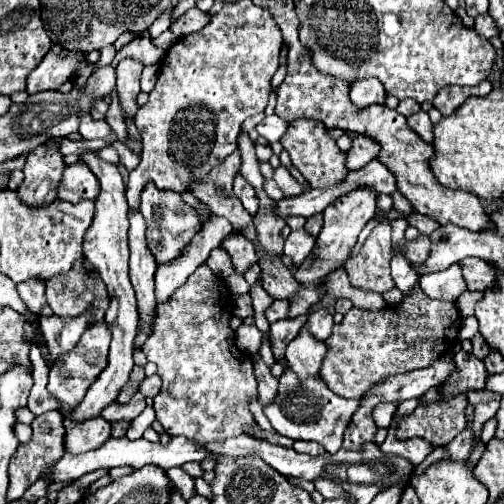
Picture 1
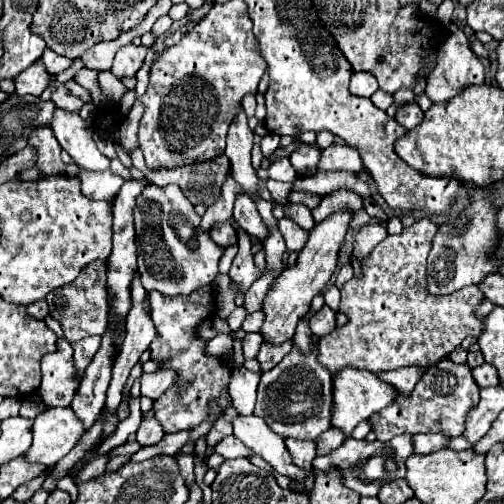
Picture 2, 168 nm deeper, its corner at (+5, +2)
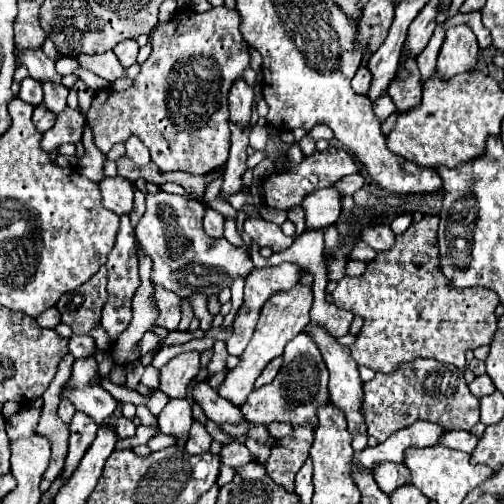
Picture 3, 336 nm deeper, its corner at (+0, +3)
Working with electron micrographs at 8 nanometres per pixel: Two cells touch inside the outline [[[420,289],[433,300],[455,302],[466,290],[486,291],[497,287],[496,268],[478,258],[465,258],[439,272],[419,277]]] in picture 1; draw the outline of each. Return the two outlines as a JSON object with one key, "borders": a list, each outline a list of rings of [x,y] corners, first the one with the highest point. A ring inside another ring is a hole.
{"borders":[[[[471,257],[465,258],[459,263],[467,290],[486,293],[486,291],[494,290],[497,287],[496,268],[491,264]]],[[[460,263],[419,277],[420,289],[433,300],[455,302],[467,290]]]]}

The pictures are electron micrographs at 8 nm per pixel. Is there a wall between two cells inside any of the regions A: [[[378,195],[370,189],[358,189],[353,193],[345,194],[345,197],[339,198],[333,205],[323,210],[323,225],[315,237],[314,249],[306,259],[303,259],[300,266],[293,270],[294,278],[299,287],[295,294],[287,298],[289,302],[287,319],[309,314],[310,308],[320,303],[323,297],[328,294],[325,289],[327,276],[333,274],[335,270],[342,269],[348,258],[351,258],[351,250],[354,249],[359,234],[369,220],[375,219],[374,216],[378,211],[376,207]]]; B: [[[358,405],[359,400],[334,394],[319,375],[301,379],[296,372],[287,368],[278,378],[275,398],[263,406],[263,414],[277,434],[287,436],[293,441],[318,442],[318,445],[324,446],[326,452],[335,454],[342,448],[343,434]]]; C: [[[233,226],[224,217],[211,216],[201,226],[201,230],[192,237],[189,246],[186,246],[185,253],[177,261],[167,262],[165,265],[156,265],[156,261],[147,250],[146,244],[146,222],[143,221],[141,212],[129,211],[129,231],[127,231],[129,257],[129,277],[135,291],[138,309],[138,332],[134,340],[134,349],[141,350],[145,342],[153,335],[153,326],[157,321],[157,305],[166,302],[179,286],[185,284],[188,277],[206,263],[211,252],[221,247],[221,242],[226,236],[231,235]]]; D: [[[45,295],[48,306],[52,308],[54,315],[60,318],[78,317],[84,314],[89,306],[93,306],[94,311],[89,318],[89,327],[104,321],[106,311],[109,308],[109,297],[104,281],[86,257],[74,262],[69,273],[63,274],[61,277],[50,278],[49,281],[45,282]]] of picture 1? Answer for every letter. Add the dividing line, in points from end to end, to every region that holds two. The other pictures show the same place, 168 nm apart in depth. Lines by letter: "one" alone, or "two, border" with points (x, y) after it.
A: one
B: one
C: two, border (157, 265), (154, 273), (154, 295), (157, 304)
D: one

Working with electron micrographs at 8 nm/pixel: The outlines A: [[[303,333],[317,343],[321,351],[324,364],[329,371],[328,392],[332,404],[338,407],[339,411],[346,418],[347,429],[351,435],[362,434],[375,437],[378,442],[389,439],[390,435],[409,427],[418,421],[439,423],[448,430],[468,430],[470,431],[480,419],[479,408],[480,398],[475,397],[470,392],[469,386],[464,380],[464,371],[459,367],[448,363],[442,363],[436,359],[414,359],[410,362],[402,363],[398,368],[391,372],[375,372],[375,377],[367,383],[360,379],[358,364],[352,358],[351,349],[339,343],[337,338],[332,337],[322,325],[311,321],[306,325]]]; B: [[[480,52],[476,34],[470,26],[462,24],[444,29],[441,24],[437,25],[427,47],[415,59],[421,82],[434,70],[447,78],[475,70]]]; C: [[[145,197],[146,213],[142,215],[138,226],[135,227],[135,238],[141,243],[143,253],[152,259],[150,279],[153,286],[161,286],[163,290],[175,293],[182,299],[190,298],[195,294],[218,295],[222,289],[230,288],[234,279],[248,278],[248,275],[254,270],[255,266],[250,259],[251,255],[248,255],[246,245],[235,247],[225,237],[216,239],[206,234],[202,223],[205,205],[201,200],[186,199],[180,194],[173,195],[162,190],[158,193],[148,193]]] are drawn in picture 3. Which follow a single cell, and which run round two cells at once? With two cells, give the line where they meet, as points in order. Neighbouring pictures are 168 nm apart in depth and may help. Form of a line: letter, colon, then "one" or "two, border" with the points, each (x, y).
A: two, border (363, 383), (361, 412), (367, 434)
B: two, border (446, 29), (436, 55), (436, 69)
C: one

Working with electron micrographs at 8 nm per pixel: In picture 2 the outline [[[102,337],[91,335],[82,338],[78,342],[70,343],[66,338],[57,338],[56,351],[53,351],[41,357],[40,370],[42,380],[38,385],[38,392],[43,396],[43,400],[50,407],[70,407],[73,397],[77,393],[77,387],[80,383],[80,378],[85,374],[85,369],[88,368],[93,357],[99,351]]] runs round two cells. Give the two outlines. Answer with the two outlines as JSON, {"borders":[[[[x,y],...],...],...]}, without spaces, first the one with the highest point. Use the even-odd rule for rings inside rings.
{"borders":[[[[91,335],[86,338],[82,338],[78,342],[71,343],[73,347],[73,363],[74,371],[76,371],[77,377],[81,378],[85,374],[85,369],[88,368],[93,357],[99,351],[101,346],[102,337]]],[[[57,338],[56,351],[41,357],[42,380],[38,385],[38,392],[41,393],[43,400],[50,407],[70,407],[71,401],[77,393],[80,378],[77,377],[76,371],[74,371],[73,352],[73,347],[66,338]]]]}

